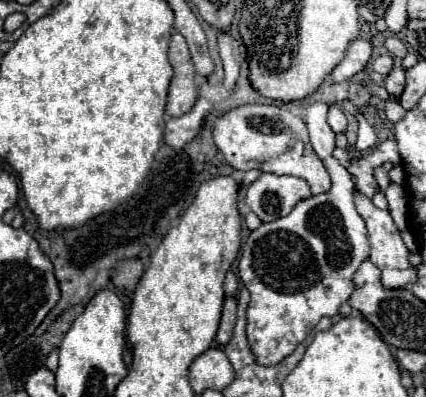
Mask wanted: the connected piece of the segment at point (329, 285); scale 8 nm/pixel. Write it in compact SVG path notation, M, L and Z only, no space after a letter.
M327 105L305 107L305 123L313 151L331 175L329 193L313 195L287 217L261 223L251 231L237 275L251 293L247 307L247 341L259 365L277 365L307 339L321 317L337 317L339 307L351 297L353 273L369 257L367 229L353 203L353 175L333 157L335 133L327 125Z

